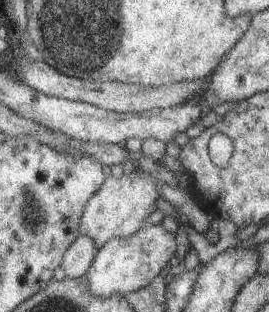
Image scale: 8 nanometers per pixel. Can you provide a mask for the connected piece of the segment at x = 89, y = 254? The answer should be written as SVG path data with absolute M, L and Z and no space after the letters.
M79 234L78 238L69 246L61 262L66 277L75 279L85 275L92 266L99 248L89 236Z

